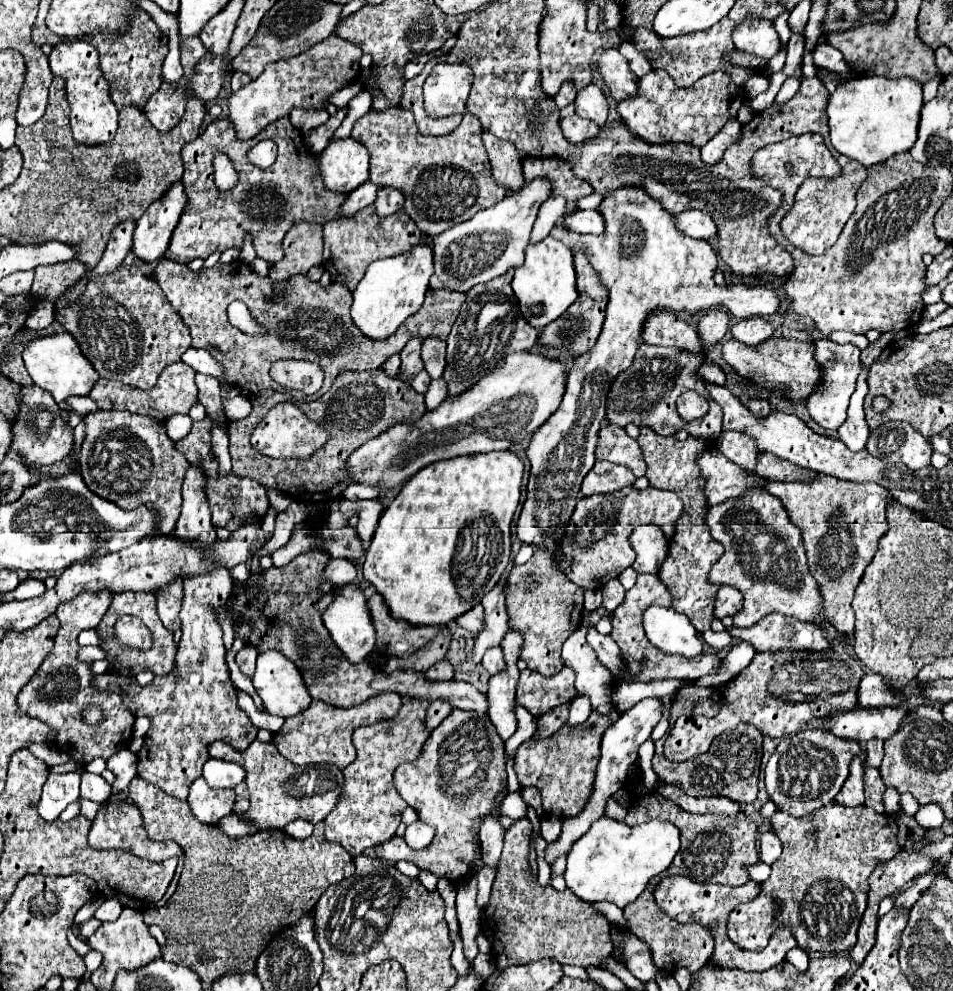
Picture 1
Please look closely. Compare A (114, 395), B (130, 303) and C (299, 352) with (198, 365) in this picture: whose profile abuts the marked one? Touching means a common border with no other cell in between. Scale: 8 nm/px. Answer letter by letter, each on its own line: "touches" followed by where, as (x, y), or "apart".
A: touches (189, 365)
B: touches (184, 352)
C: touches (216, 361)

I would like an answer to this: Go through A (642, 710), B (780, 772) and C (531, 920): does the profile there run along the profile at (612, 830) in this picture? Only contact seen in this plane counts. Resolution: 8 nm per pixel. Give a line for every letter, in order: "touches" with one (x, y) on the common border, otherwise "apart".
A: touches (584, 833)
B: apart
C: touches (578, 896)

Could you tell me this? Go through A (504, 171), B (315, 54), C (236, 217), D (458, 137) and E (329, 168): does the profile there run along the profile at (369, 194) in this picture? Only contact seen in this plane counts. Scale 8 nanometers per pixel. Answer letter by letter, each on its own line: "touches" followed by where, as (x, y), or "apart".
A: apart
B: apart
C: touches (339, 206)
D: touches (374, 182)
E: touches (357, 187)

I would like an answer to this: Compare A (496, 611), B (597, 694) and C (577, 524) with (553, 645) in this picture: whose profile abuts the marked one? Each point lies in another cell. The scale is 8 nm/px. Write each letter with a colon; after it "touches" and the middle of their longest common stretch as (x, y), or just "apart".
A: touches (505, 605)
B: touches (563, 643)
C: touches (575, 583)

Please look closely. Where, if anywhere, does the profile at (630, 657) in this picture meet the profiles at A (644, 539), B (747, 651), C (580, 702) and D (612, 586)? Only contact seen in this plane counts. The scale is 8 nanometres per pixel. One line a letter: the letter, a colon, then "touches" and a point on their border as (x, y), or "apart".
A: touches (648, 573)
B: touches (712, 672)
C: apart
D: touches (620, 604)

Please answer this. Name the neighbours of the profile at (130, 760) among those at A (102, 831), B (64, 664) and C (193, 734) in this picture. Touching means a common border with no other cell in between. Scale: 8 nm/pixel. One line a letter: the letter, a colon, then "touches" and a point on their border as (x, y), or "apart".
A: touches (118, 800)
B: touches (117, 753)
C: touches (136, 765)

